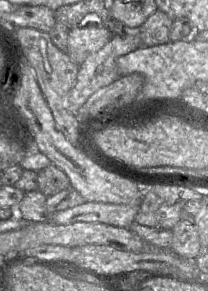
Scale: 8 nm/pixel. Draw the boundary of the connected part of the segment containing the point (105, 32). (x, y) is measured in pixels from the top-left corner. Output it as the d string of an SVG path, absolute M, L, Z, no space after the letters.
M89 24L84 27L73 27L69 29L66 53L77 65L81 65L91 54L99 51L111 39L111 32L102 25Z

